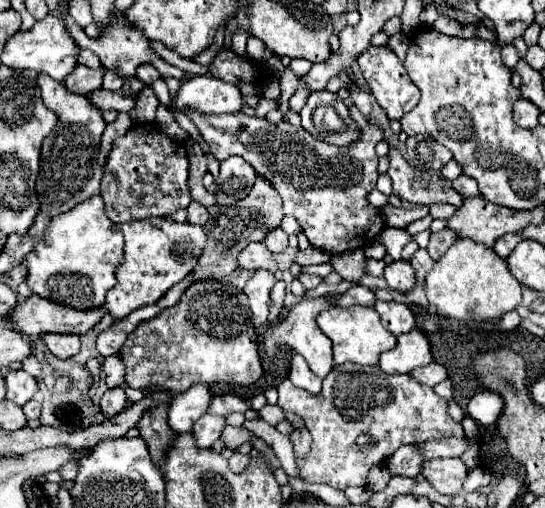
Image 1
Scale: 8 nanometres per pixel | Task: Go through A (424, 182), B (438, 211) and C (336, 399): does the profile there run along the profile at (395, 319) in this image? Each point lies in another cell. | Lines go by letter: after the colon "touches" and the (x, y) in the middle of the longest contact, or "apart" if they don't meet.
A: apart
B: apart
C: apart

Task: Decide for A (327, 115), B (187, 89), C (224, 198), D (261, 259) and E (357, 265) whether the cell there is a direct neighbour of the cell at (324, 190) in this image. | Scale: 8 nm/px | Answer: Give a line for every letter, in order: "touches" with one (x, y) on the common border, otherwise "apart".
A: touches (332, 143)
B: touches (213, 115)
C: touches (242, 158)
D: apart
E: touches (348, 251)

